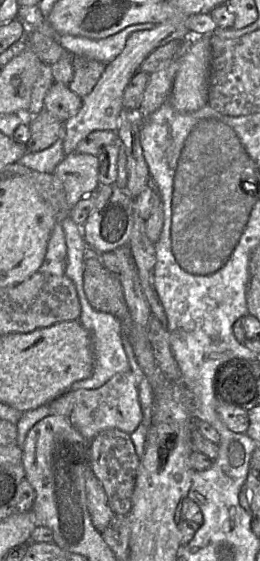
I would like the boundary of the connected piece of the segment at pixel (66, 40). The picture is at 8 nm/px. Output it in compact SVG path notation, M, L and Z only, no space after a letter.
M44 21L39 31L54 39L71 55L84 56L103 63L114 60L125 48L128 37L136 31L149 30L143 26L128 26L125 29L103 39L89 39L85 37L58 34Z

